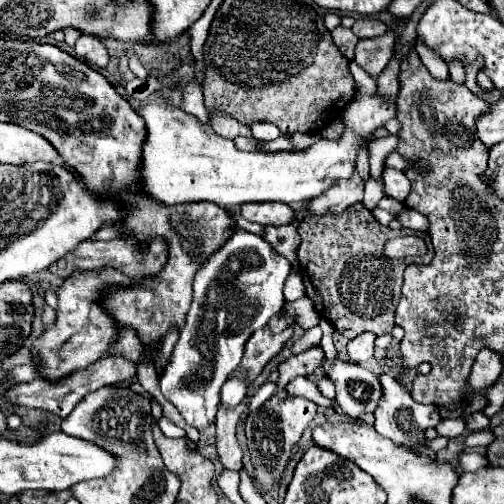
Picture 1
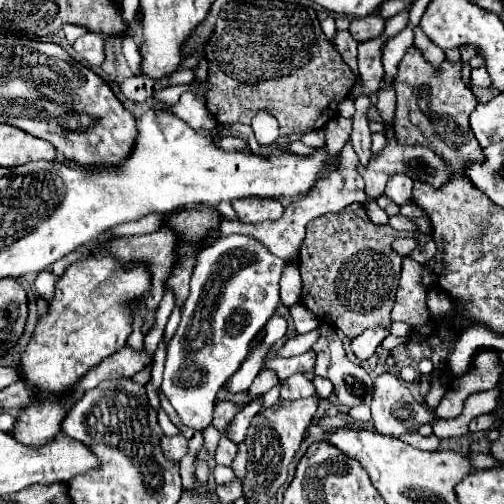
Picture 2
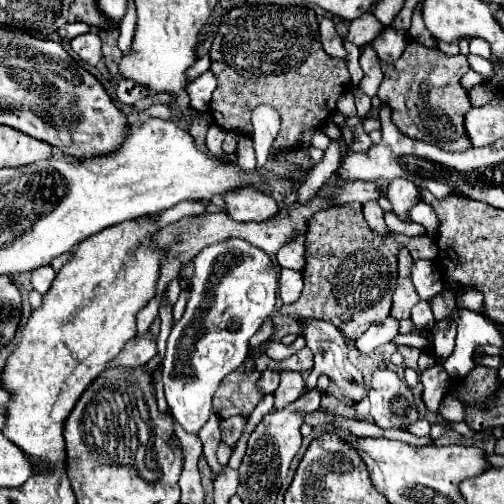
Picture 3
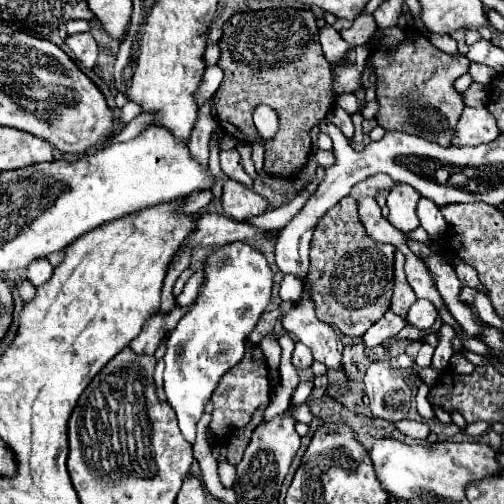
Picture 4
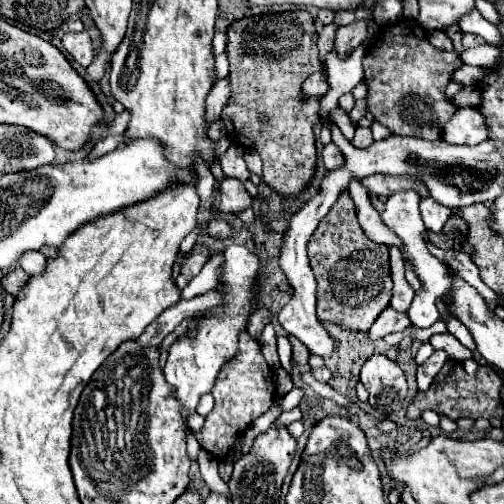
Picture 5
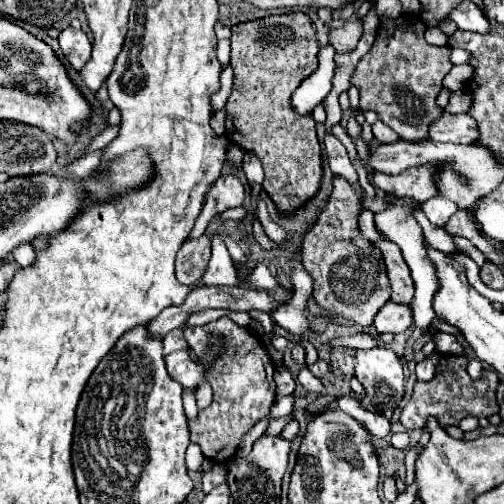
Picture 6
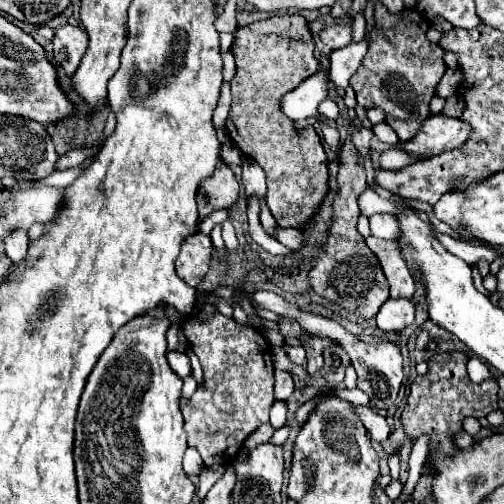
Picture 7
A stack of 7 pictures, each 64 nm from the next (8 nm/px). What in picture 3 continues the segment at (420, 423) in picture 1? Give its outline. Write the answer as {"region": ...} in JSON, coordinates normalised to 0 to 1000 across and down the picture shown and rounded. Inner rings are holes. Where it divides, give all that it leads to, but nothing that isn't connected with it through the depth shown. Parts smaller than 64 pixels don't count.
{"region":[[[746,734],[734,754],[734,778],[730,778],[738,813],[734,825],[754,849],[806,849],[813,837],[833,833],[829,810],[821,802],[817,774],[806,766],[806,758],[778,734]]]}

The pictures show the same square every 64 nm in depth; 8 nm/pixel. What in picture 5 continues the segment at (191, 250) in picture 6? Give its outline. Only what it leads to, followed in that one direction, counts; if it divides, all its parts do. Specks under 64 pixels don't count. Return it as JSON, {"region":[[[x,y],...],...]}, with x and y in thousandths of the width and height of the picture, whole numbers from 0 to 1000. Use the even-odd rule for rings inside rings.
{"region":[[[385,488],[381,504],[373,508],[373,516],[369,516],[365,528],[361,528],[357,548],[349,552],[349,571],[361,575],[361,571],[397,540],[397,532],[405,528],[409,516],[413,516],[413,492],[409,492],[409,488]]]}

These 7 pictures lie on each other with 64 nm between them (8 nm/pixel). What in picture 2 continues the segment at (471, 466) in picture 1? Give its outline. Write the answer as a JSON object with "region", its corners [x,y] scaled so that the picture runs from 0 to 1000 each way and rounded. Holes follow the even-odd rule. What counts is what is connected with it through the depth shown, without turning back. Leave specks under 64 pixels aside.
{"region":[[[929,901],[933,925],[937,929],[980,929],[980,925],[996,925],[988,913],[976,913],[972,901]]]}

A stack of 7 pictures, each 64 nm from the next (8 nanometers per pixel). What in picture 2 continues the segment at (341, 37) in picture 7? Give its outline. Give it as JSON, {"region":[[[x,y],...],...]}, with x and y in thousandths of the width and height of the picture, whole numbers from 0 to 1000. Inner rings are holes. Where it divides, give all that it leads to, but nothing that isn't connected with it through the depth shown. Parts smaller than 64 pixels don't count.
{"region":[[[746,28],[722,32],[722,36],[702,36],[690,60],[710,83],[738,79],[738,75],[750,75],[762,63],[762,36],[754,36]]]}

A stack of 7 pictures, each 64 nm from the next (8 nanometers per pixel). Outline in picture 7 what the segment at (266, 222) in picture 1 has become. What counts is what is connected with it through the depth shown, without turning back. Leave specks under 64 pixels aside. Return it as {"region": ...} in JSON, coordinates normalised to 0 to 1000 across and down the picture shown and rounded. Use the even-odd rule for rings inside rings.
{"region":[[[437,325],[421,357],[405,357],[405,365],[397,369],[397,389],[393,389],[397,433],[409,433],[417,421],[437,413],[460,413],[472,401],[472,385],[476,385],[476,365],[468,349],[448,325]]]}

